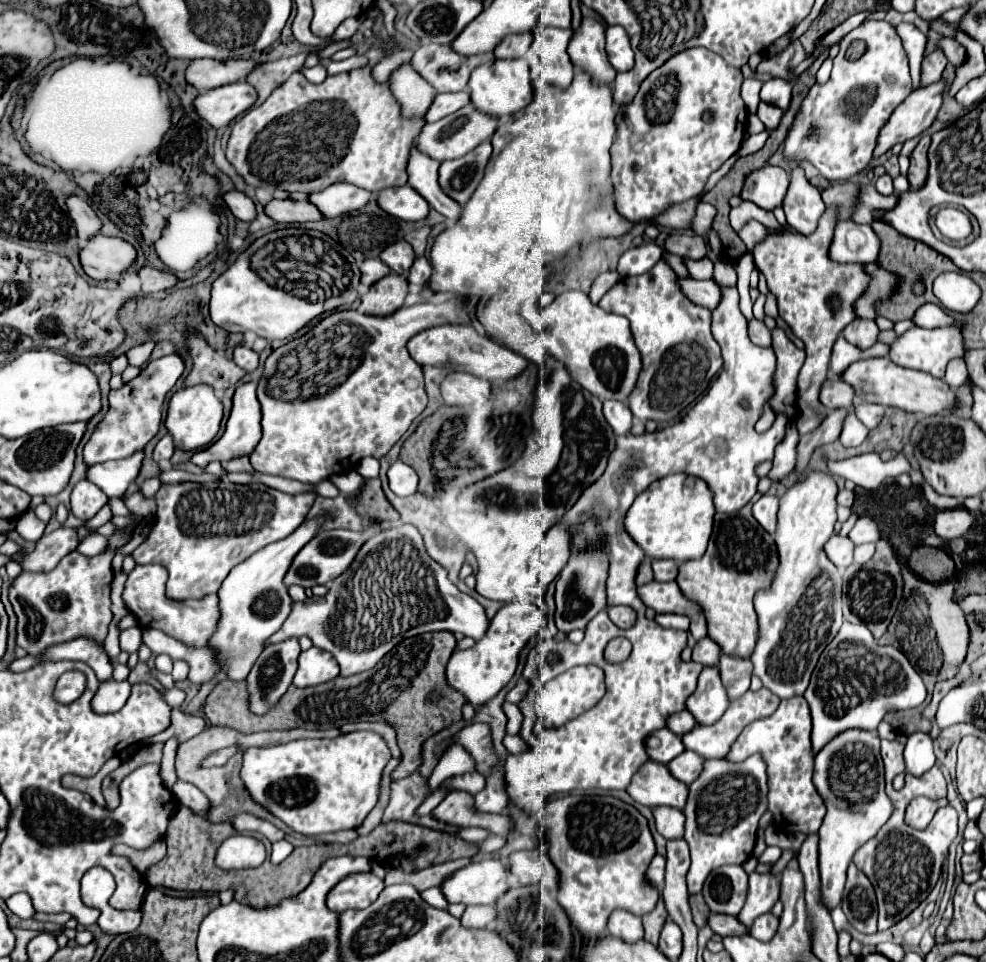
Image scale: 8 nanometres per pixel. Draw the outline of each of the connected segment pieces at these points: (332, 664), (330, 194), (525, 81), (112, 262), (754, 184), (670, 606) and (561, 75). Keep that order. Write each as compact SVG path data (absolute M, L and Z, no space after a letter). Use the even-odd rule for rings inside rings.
M309 648L299 656L299 668L293 678L293 684L297 688L309 688L309 686L325 684L337 676L339 676L337 660L321 648Z
M337 182L329 188L315 192L309 196L309 202L319 206L319 210L325 214L325 218L335 218L339 214L347 214L351 210L363 208L371 200L371 192L363 190L349 182Z
M495 60L491 64L479 66L473 70L471 80L469 80L469 90L471 90L471 104L493 118L507 118L533 100L533 84L529 76L529 64L525 60Z
M97 234L81 250L81 264L93 280L113 280L137 260L137 250L123 238Z
M763 166L749 174L745 180L745 190L741 192L743 200L751 200L765 210L775 210L783 204L783 198L789 188L789 178L783 168L777 166Z
M651 582L639 588L641 600L645 606L659 612L673 612L673 614L685 614L691 620L691 634L695 640L701 640L707 636L707 620L701 606L693 600L689 600L677 582Z
M536 26L532 34L533 50L541 61L543 78L557 88L569 88L575 76L575 66L567 54L573 30Z

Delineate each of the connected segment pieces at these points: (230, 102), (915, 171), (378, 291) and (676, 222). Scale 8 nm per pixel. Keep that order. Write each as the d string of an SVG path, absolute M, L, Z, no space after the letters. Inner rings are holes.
M247 82L209 90L195 98L195 110L213 128L227 128L237 116L249 110L257 100L257 90Z
M923 134L917 148L911 154L911 168L909 168L911 188L925 186L925 180L927 180L927 174L929 174L929 158L927 158L929 144L931 144L931 136Z
M389 274L389 278L375 282L361 298L359 310L369 316L389 316L397 312L409 294L407 278L401 274Z
M691 198L689 202L671 206L669 210L665 210L665 214L659 214L655 218L655 222L663 224L663 226L673 226L673 228L689 228L697 202L699 202L699 198Z

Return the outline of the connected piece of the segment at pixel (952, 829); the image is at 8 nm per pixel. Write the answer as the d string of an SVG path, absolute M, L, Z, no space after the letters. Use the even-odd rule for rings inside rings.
M881 740L881 756L885 764L885 792L893 802L893 814L891 818L883 824L883 828L877 832L875 838L865 842L853 862L857 868L863 870L863 874L871 880L875 894L877 894L877 904L879 904L879 930L887 930L899 920L907 918L933 890L941 876L941 866L947 856L949 844L957 836L957 812L953 808L939 808L935 812L935 818L925 830L915 830L903 822L905 808L907 804L917 798L917 796L927 796L931 800L939 800L947 796L947 782L939 766L933 766L925 776L911 776L905 770L905 760L903 760L903 746L899 742L889 742ZM897 774L905 774L905 788L895 790L891 786L893 778Z

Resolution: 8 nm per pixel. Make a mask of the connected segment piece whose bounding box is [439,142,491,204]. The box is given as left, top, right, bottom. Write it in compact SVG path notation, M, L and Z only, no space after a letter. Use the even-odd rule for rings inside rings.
M483 142L463 158L441 162L439 182L445 194L455 198L459 204L467 204L467 200L473 196L479 182L483 180L489 156L491 142Z

